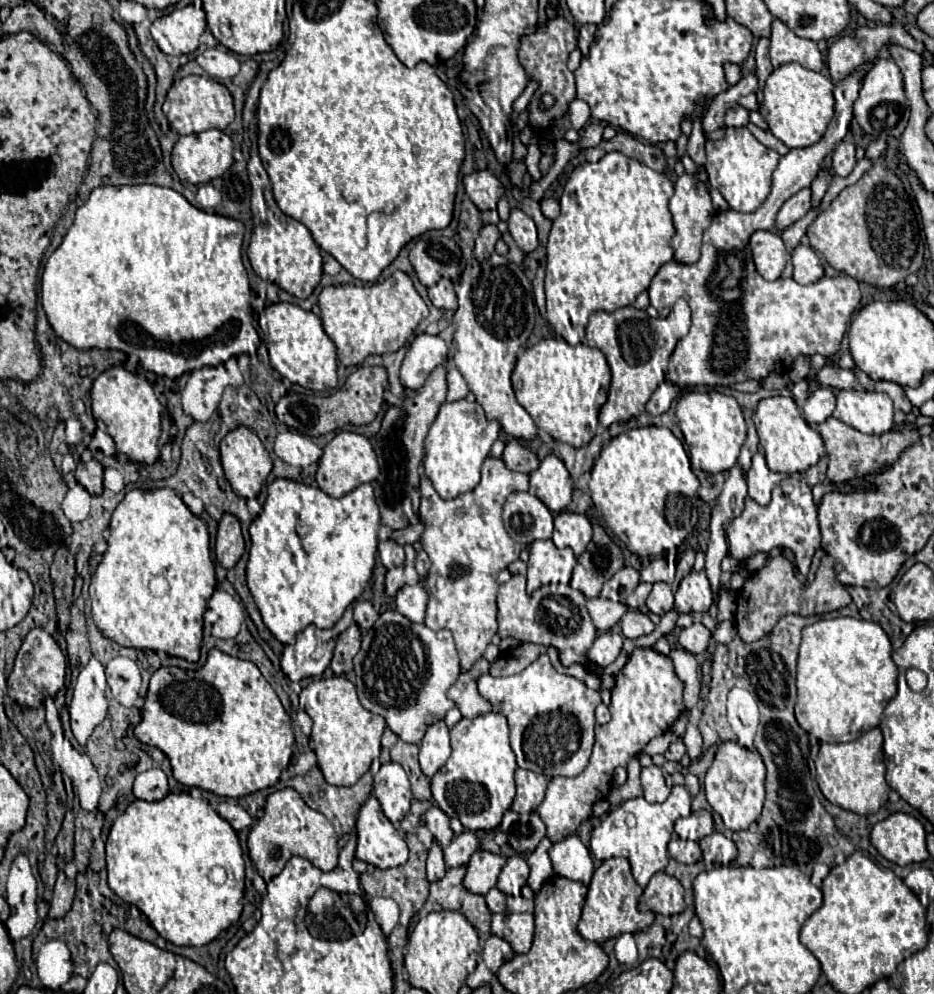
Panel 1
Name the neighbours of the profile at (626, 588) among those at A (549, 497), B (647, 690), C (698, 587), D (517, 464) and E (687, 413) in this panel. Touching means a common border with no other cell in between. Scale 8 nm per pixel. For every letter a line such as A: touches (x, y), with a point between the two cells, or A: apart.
A: apart
B: apart
C: apart
D: apart
E: apart

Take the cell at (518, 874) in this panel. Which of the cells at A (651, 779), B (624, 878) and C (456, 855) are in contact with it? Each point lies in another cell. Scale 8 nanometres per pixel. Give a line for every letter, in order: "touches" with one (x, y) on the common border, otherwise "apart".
A: apart
B: apart
C: apart

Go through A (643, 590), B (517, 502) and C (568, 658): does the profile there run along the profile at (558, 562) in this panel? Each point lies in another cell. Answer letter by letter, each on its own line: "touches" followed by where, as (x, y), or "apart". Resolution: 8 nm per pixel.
A: apart
B: touches (538, 539)
C: touches (534, 590)

